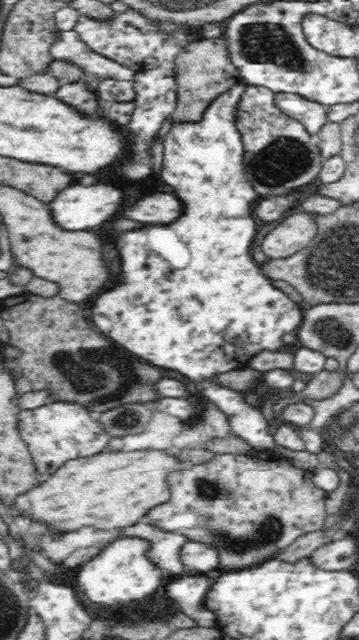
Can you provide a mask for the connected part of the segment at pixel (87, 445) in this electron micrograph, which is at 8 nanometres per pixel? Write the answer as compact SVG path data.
M54 401L35 409L22 409L18 413L18 430L28 445L29 455L36 470L45 476L53 475L69 460L89 457L107 448L111 438L104 431L97 416L82 404Z

